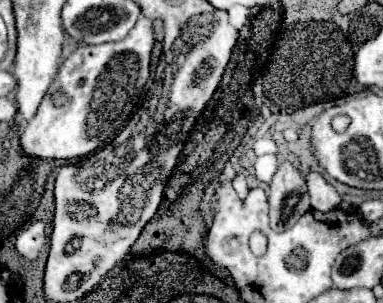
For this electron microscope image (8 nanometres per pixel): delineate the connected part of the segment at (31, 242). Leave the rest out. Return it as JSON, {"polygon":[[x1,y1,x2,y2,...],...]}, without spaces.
{"polygon":[[40,222,30,224,18,238,16,238,16,250,26,258,26,260,34,260,38,256,38,252,44,248,46,244,46,236,44,236,44,228]]}

